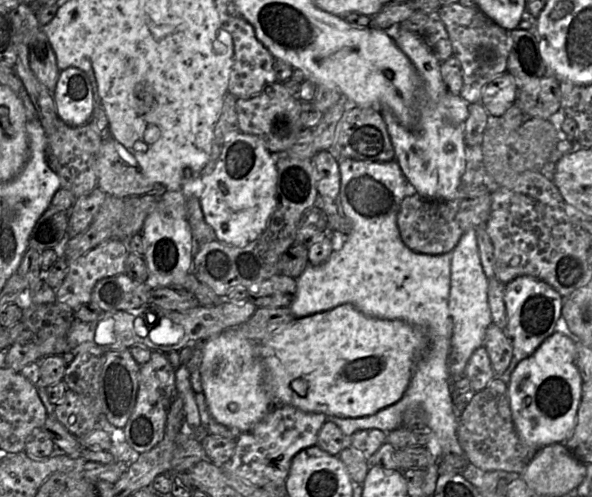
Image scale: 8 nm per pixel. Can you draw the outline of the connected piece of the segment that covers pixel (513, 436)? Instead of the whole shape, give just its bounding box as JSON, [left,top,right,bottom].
[458,377,539,474]

